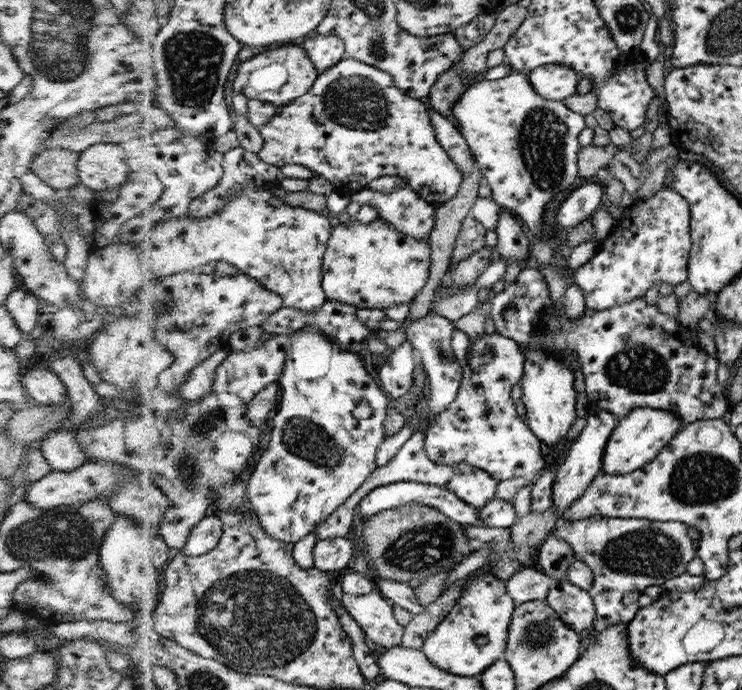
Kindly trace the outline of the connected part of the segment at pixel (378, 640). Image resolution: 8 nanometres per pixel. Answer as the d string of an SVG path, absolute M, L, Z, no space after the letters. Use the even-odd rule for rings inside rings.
M344 592L342 601L374 647L382 650L400 645L405 627L398 624L396 608L382 592L366 595Z

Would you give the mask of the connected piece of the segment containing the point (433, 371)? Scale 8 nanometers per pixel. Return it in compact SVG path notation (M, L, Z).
M434 314L418 318L416 322L405 320L403 324L404 334L406 334L405 340L413 348L419 350L420 356L422 356L422 364L428 373L427 392L424 397L424 401L429 404L426 413L439 415L456 399L462 381L463 367L458 362L451 347L451 337L454 334L455 324L442 316Z

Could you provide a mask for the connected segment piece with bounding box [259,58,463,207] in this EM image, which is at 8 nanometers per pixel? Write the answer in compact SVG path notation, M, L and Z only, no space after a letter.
M345 58L329 71L321 72L308 94L279 107L278 115L259 128L266 138L266 147L259 154L262 160L274 166L302 164L338 188L344 186L349 194L370 188L370 183L376 179L399 176L437 207L456 196L463 178L458 165L438 143L426 106L427 101L409 96L404 89L398 88L392 74L385 69Z

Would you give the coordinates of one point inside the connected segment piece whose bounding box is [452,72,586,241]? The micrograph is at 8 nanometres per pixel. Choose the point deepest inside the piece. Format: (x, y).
(526, 146)

